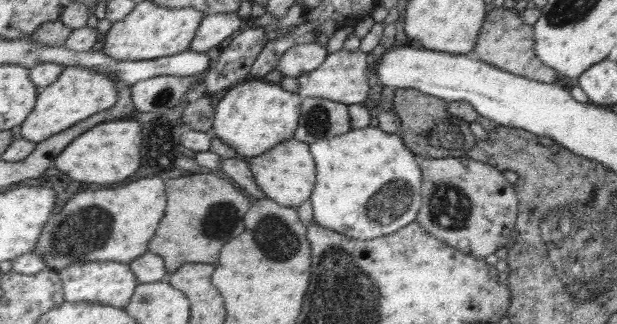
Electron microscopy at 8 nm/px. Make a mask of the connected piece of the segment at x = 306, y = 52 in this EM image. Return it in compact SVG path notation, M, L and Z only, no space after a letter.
M311 42L293 46L280 61L279 71L285 76L300 78L318 70L330 57L330 50L322 44Z

